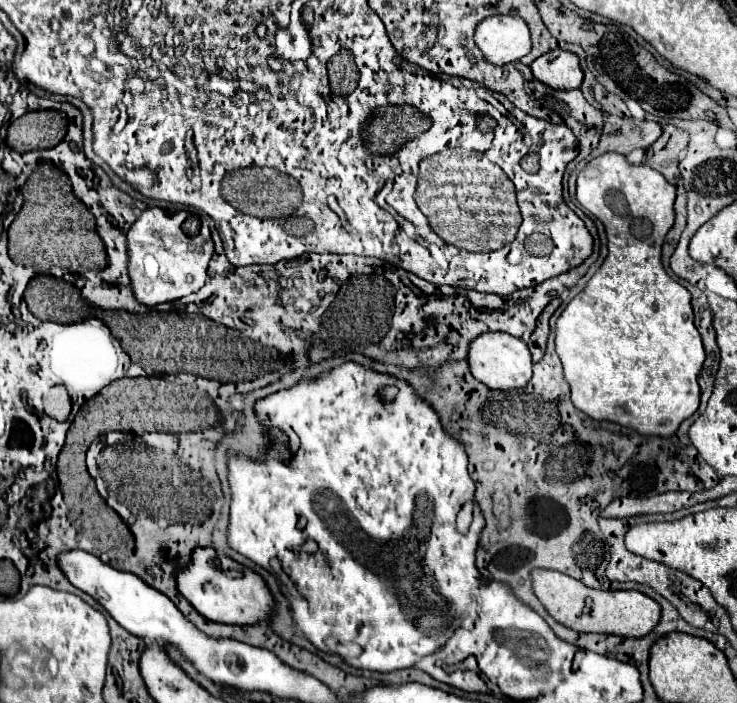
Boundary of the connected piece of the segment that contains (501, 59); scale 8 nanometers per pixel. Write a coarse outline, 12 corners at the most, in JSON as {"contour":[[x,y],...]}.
{"contour":[[496,14],[476,26],[474,40],[496,66],[532,48],[528,24]]}

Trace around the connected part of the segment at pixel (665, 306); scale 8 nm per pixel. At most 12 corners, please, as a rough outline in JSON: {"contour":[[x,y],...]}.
{"contour":[[606,152],[608,258],[556,322],[572,404],[644,436],[698,410],[676,188]]}

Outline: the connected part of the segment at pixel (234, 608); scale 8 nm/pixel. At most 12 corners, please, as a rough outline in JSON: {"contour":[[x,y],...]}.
{"contour":[[196,548],[180,594],[208,620],[254,624],[272,612],[264,580]]}

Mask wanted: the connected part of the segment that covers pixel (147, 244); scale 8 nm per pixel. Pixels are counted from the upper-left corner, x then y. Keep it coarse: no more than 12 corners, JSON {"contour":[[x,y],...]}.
{"contour":[[148,208],[128,230],[144,306],[198,292],[214,254],[208,218]]}

